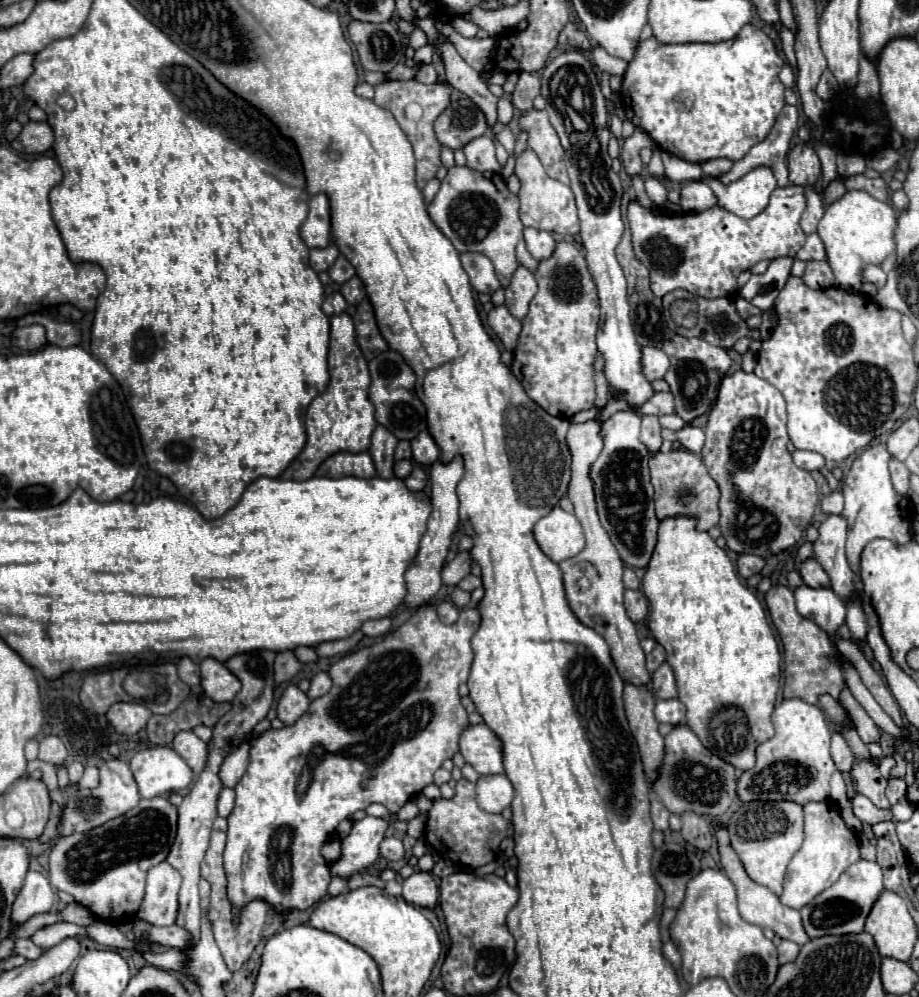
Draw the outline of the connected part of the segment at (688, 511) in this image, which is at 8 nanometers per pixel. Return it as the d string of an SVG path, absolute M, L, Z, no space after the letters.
M672 450L668 454L656 452L650 456L650 482L654 486L654 502L656 502L656 516L658 520L686 516L696 518L696 528L706 532L718 524L718 500L720 492L712 476L708 474L700 454L688 450Z

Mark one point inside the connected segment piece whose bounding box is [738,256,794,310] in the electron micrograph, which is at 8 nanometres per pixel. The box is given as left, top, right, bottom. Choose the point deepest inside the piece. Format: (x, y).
(761, 291)

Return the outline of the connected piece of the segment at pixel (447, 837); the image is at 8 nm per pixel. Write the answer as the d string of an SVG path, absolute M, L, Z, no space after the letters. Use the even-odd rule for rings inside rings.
M462 778L456 782L454 796L450 800L440 798L432 804L428 810L428 820L426 820L426 842L446 860L454 864L464 864L464 866L484 866L492 860L496 860L500 842L508 836L514 836L514 826L510 820L504 820L500 814L488 814L478 808L476 804L476 784L470 780Z

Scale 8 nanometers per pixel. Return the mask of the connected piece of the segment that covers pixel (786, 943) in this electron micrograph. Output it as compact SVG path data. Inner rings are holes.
M782 940L782 944L778 946L778 956L780 956L780 964L788 964L792 960L796 960L800 952L800 946L796 942L790 942L790 940Z

